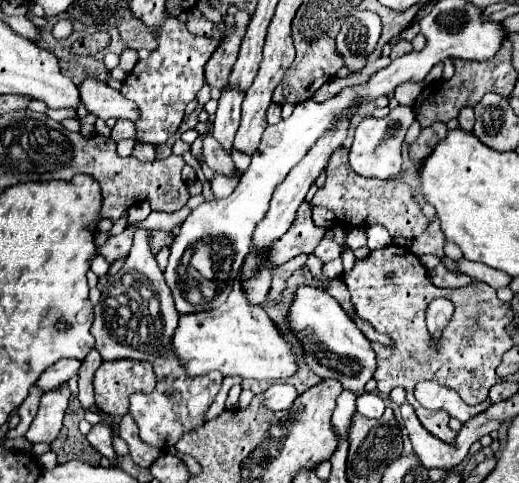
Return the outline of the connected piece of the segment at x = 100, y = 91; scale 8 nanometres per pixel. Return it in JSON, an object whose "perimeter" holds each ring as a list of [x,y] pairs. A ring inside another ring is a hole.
{"perimeter":[[[87,76],[87,80],[83,80],[83,84],[79,86],[79,94],[87,110],[103,120],[113,116],[135,122],[139,118],[139,108],[135,102],[121,96],[121,92],[113,90],[107,82],[95,80],[95,76]]]}

